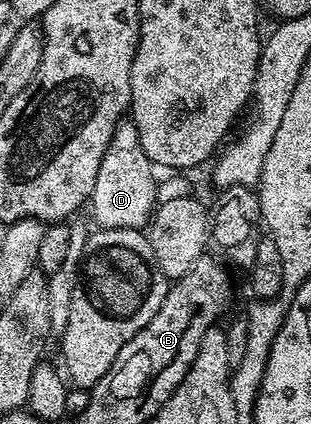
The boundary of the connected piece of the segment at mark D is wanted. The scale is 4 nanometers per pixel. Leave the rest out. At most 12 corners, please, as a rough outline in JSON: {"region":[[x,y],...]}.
{"region":[[116,124],[90,208],[100,229],[140,229],[157,206],[138,129]]}

